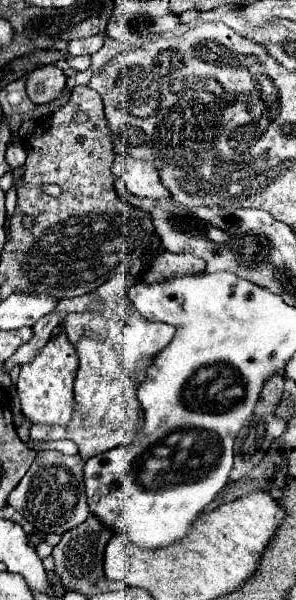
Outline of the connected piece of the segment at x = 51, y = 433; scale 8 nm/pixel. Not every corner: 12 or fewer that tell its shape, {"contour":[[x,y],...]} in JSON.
{"contour":[[144,322],[76,344],[76,410],[30,438],[68,438],[84,460],[132,442],[142,408],[130,373]]}

